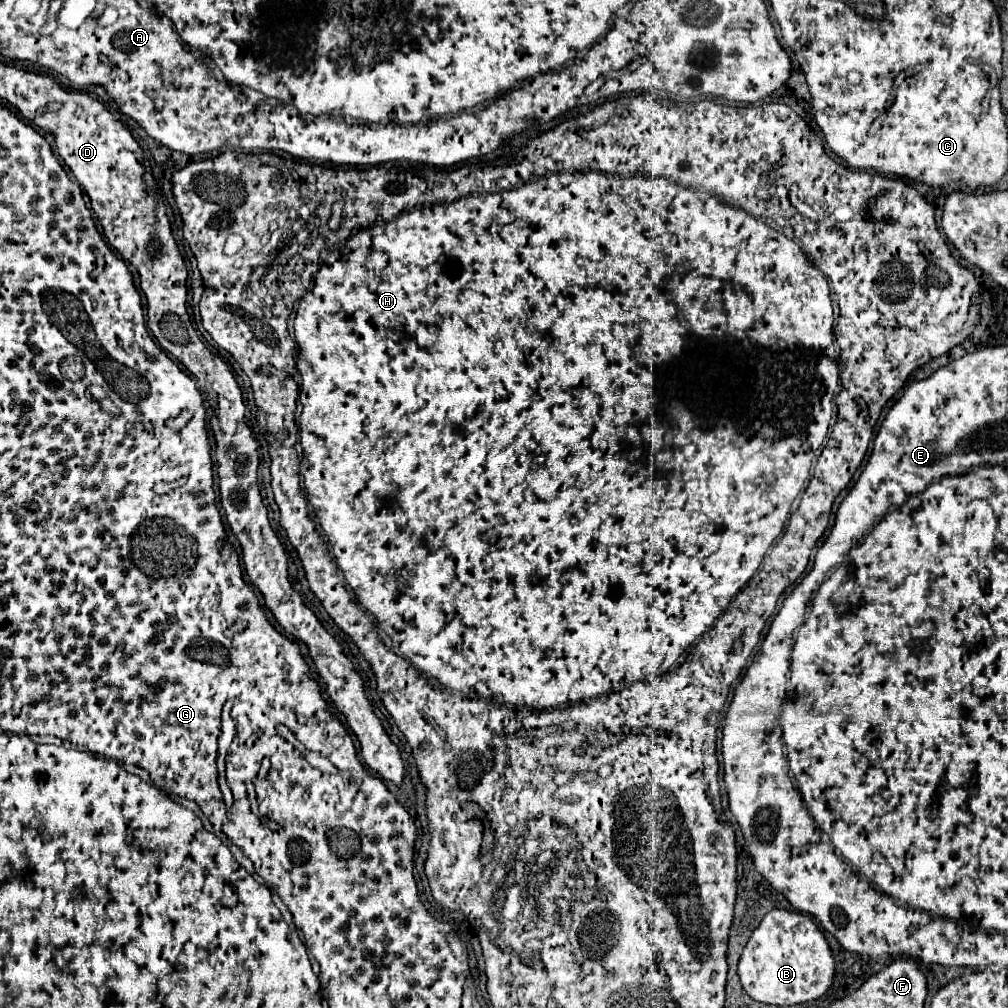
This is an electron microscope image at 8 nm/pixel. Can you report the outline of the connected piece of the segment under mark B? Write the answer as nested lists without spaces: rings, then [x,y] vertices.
[[[772,909],[764,915],[738,963],[744,991],[754,1001],[778,1007],[820,999],[832,987],[834,973],[836,963],[822,931],[810,917],[786,909]]]

